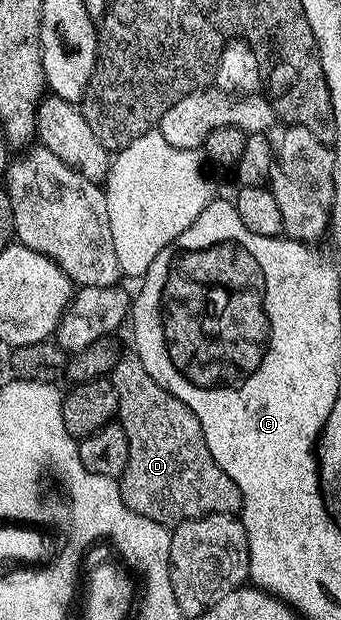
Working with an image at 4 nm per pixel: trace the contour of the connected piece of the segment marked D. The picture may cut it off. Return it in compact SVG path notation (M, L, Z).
M129 351L115 363L111 380L119 395L116 420L127 431L129 458L119 478L123 503L139 515L166 527L190 517L212 513L236 514L241 508L239 487L211 459L199 419L175 395L171 395L143 367L136 352Z

